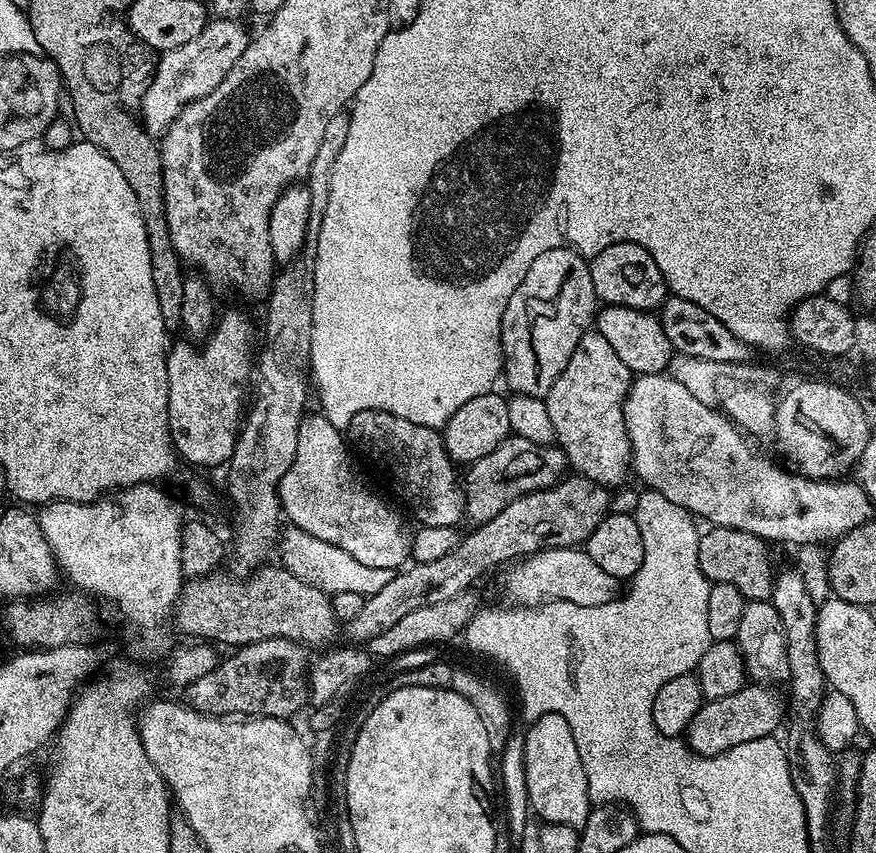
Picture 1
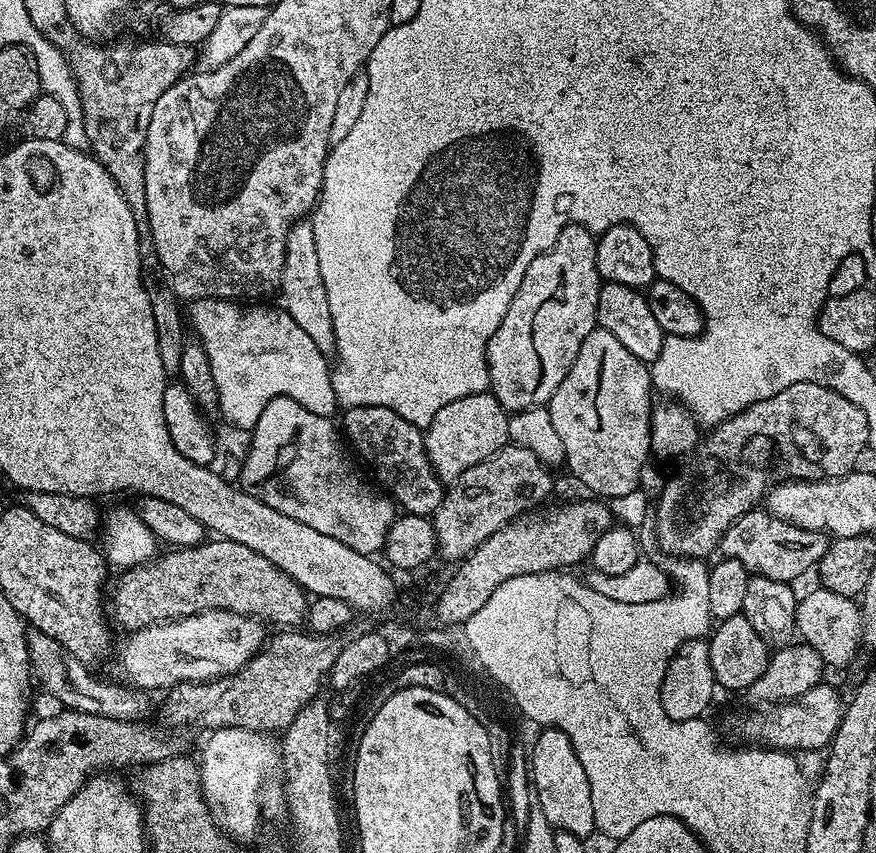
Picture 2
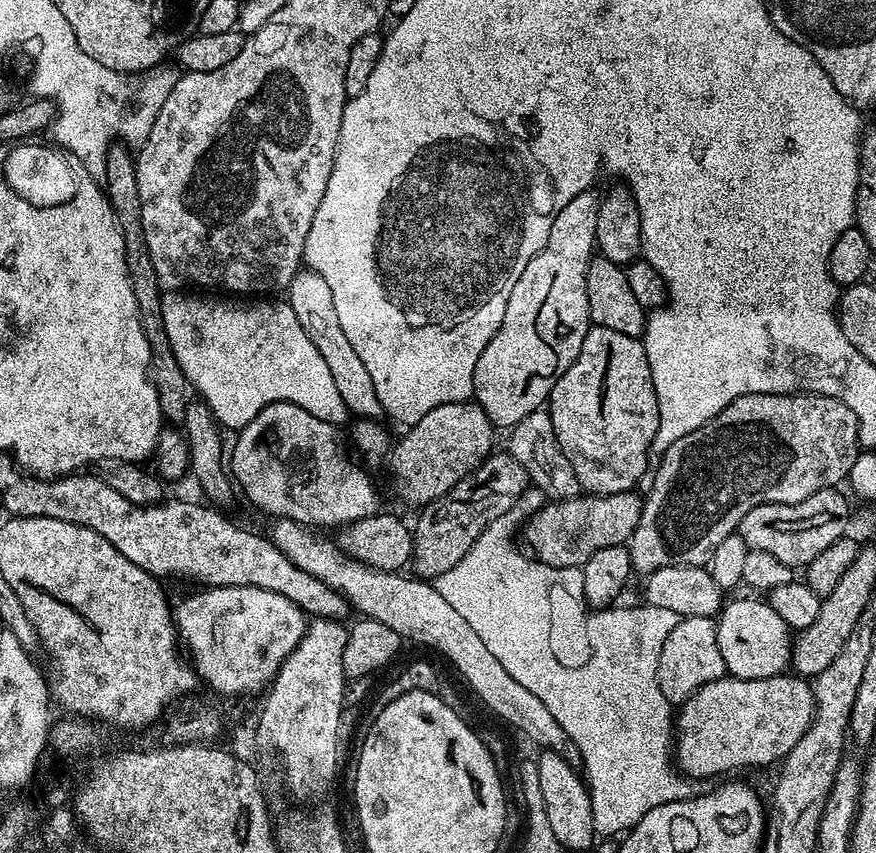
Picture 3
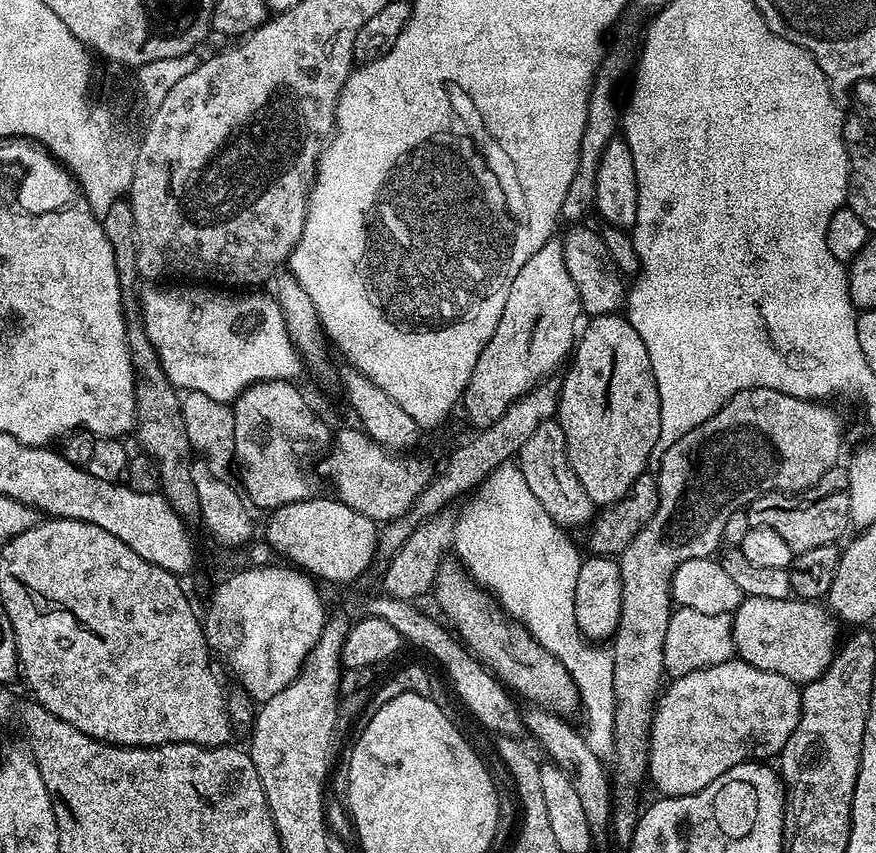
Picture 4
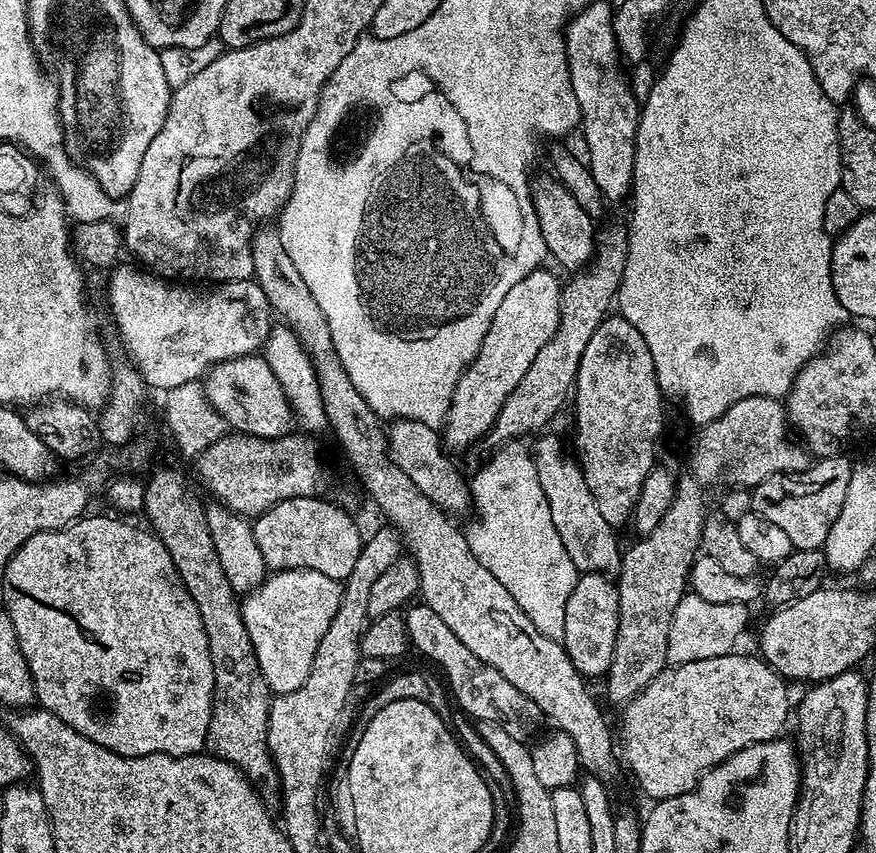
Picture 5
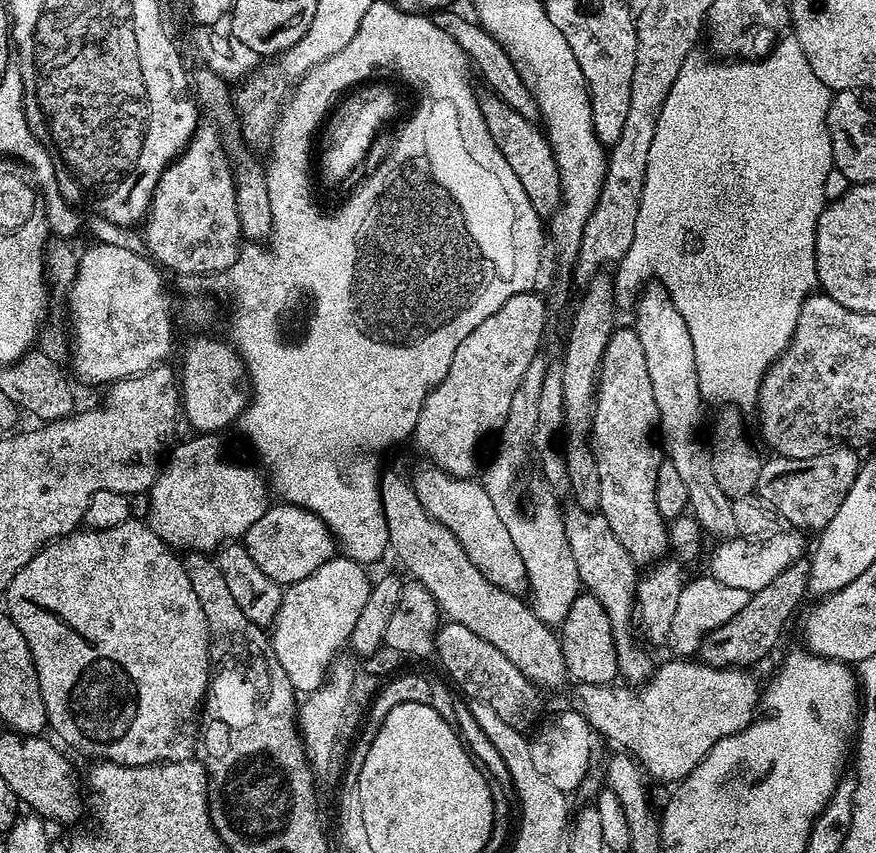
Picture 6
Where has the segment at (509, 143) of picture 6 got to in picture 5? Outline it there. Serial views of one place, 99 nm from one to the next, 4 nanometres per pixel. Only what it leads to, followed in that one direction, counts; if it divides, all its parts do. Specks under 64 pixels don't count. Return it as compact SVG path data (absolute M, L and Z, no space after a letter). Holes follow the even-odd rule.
M548 176L542 177L537 184L535 181L532 188L532 205L548 247L548 256L556 259L564 268L579 270L592 259L596 251L598 224L590 214L586 214L586 210L582 210L582 206L578 206L578 202L574 202L574 194L570 194L566 186Z

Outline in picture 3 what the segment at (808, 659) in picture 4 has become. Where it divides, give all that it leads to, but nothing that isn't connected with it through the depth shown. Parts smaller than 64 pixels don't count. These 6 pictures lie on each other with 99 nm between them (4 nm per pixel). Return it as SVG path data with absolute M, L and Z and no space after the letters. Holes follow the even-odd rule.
M756 598L760 600L732 600L723 605L718 613L716 620L716 633L718 634L718 646L722 650L722 658L724 662L724 671L729 676L737 676L738 678L746 678L747 680L761 680L762 678L774 678L775 676L783 676L789 671L792 662L792 642L793 633L790 631L789 624L784 621L778 614L778 610L772 608L771 603L764 598Z

